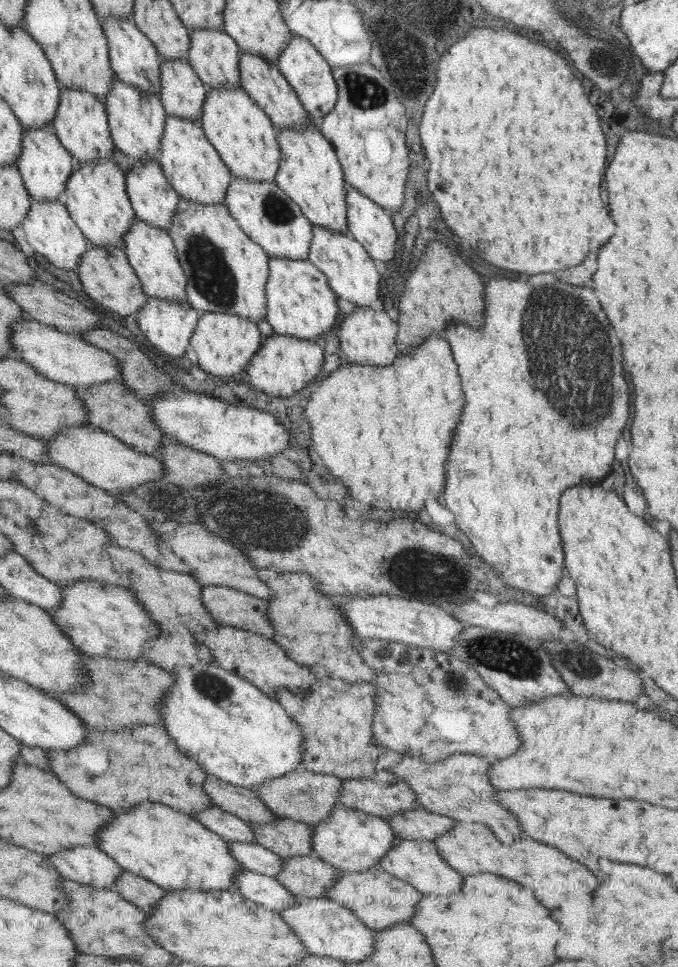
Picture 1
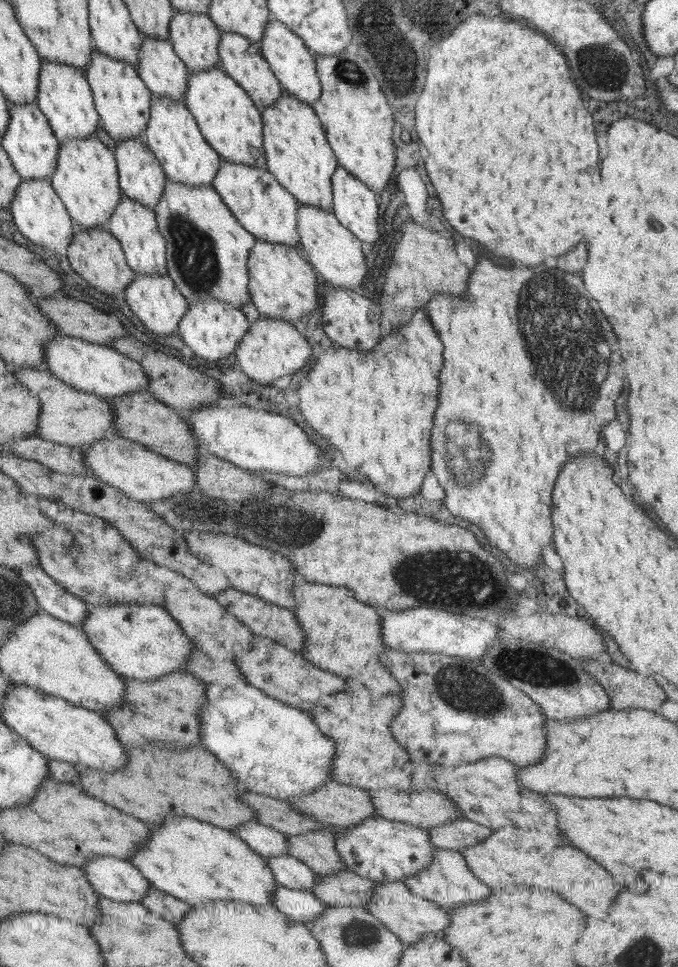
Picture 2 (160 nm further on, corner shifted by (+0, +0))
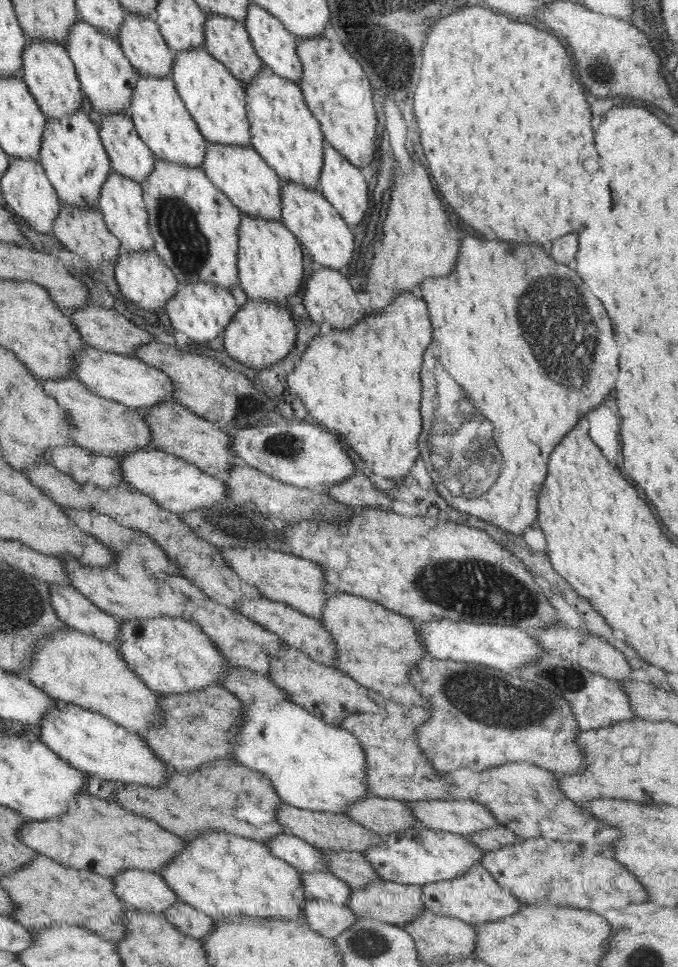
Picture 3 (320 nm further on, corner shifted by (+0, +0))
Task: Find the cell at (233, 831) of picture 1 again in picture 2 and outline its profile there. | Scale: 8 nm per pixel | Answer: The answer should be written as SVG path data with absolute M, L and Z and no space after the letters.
M258 820L243 822L237 830L232 830L232 832L264 857L282 856L289 852L287 835L263 825Z

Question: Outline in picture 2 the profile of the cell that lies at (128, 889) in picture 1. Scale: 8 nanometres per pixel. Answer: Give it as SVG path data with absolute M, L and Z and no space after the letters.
M153 887L146 893L146 897L140 901L140 904L158 918L174 924L180 923L190 913L190 904Z

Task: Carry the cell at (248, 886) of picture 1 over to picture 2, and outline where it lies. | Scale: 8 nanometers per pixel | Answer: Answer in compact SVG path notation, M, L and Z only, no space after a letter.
M278 886L274 891L272 905L290 919L306 925L316 921L326 908L330 908L324 902L320 902L312 891L290 890L282 886Z

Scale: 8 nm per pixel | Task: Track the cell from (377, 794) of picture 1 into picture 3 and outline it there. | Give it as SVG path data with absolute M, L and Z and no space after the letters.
M410 799L406 804L413 810L418 824L436 831L470 836L498 825L495 814L487 806L471 799Z

